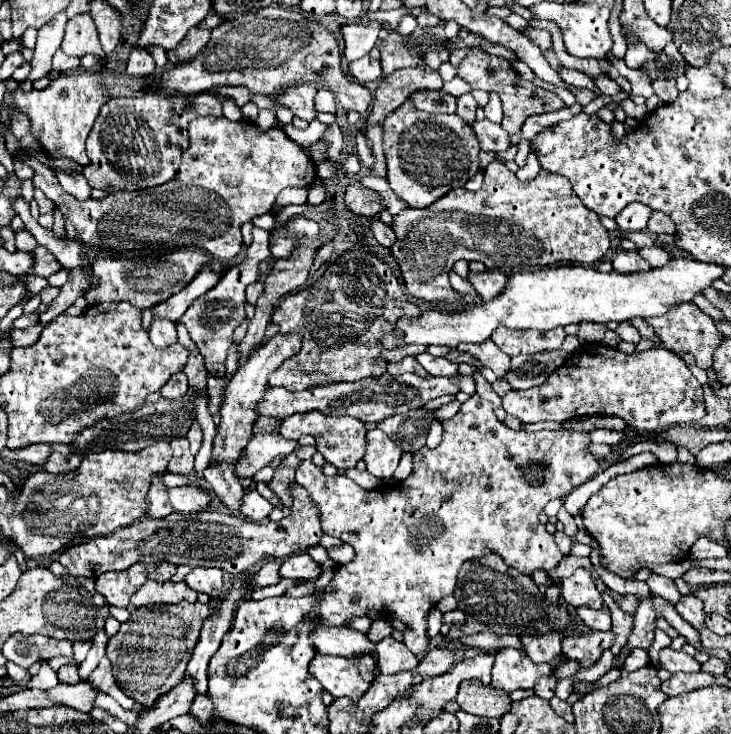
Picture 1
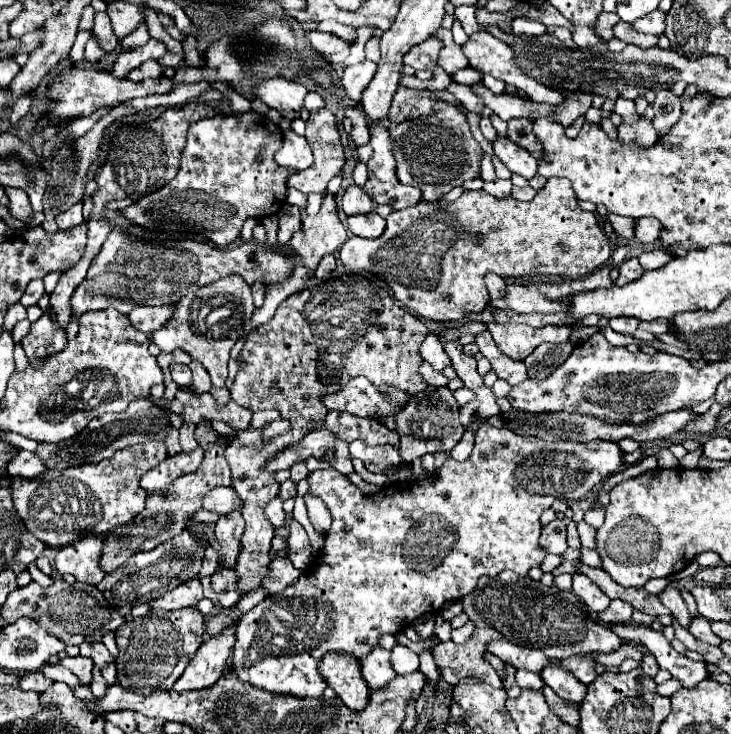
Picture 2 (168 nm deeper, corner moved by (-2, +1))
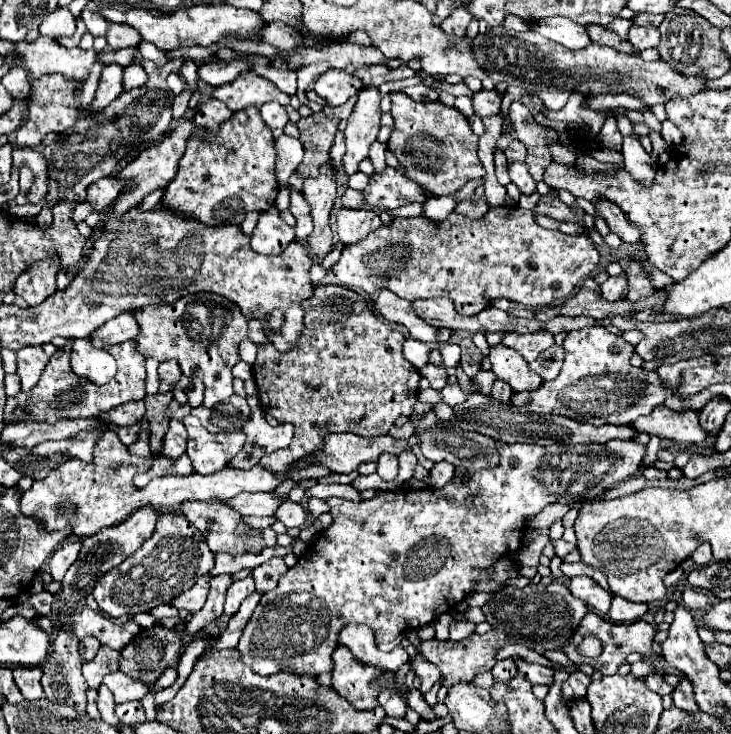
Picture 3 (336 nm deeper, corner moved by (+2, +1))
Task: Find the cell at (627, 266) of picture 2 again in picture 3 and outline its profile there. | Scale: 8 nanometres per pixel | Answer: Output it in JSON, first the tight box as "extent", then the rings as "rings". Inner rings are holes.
{"extent":[601,277,627,301],"rings":[[[609,277],[605,283],[601,283],[601,299],[605,301],[621,301],[627,297],[627,277]]]}

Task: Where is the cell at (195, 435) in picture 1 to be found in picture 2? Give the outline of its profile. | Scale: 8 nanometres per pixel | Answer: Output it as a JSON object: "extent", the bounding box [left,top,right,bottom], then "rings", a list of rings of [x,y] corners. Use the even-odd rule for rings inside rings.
{"extent":[179,423,197,451],"rings":[[[185,423],[181,429],[179,429],[179,433],[181,433],[181,447],[183,447],[183,451],[193,451],[193,449],[197,449],[197,441],[195,441],[195,425],[193,423]]]}

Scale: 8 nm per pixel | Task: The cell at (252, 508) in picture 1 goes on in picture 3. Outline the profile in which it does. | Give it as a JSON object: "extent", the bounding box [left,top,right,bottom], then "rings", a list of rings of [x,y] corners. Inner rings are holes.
{"extent":[275,499,309,527],"rings":[[[287,499],[287,501],[277,509],[275,517],[277,517],[285,527],[303,527],[305,521],[307,521],[307,517],[309,517],[309,513],[305,511],[305,507],[303,507],[301,503],[293,503],[293,501]]]}

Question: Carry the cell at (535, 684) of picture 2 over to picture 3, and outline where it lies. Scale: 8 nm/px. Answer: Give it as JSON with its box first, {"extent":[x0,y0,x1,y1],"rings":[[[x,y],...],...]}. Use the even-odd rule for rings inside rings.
{"extent":[491,661,517,681],"rings":[[[497,661],[491,673],[493,673],[493,677],[495,677],[497,681],[511,681],[511,679],[515,677],[517,669],[515,669],[513,663],[511,663],[511,665],[503,665],[503,661]]]}

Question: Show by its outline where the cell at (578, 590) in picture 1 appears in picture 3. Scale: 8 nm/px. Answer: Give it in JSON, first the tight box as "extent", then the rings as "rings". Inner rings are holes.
{"extent":[569,577,613,615],"rings":[[[573,577],[569,581],[569,589],[571,593],[585,601],[585,605],[595,611],[597,615],[607,615],[609,613],[609,607],[611,607],[611,599],[613,595],[609,591],[605,591],[599,583],[595,583],[593,579],[589,577]]]}

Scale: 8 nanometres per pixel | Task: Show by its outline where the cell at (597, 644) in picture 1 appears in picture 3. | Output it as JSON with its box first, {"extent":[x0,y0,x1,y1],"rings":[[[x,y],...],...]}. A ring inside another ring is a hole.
{"extent":[563,671,591,699],"rings":[[[575,671],[569,675],[569,679],[563,683],[563,697],[565,699],[585,699],[585,693],[587,693],[587,687],[591,685],[591,677],[581,673],[581,671]]]}

